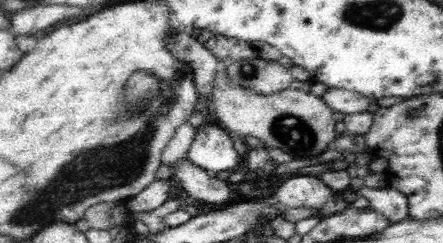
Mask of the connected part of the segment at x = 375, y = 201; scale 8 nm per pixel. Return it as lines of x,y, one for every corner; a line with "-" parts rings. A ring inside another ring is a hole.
360,176
352,178
350,185
359,192
359,197
365,197
369,201
369,209
385,214
389,221
399,222
407,218
409,201
395,188
369,188
364,184
364,177

